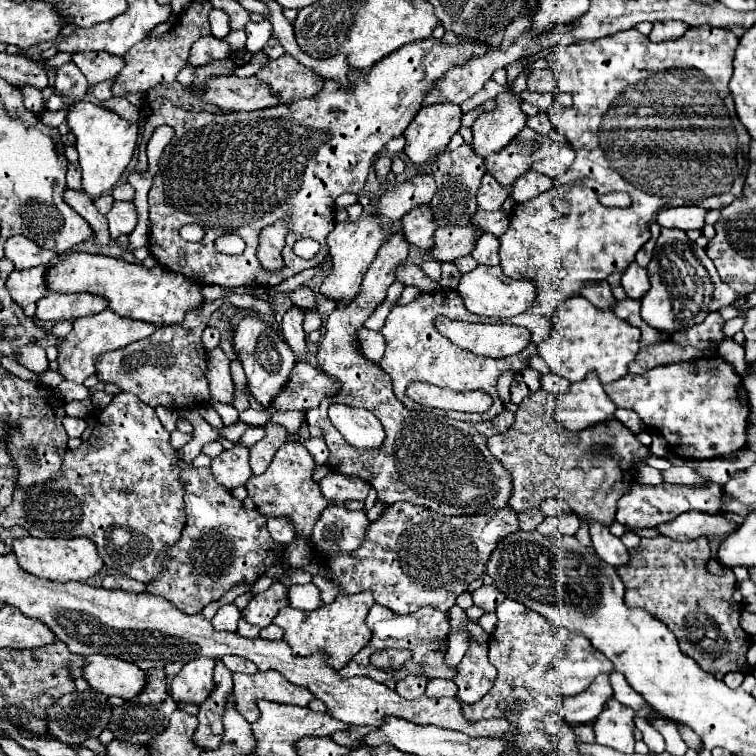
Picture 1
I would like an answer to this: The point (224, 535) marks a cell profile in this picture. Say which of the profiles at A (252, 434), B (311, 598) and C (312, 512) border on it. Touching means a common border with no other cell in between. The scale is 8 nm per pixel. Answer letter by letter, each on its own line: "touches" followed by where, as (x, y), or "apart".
A: apart
B: apart
C: touches (260, 513)

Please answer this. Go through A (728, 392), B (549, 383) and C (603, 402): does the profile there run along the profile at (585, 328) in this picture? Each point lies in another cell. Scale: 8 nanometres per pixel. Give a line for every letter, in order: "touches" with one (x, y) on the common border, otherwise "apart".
A: touches (615, 380)
B: touches (561, 376)
C: touches (586, 375)

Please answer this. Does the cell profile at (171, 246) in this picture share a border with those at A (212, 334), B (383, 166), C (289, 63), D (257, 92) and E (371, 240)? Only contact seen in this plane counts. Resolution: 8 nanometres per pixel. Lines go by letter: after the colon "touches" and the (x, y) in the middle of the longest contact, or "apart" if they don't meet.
A: apart
B: touches (376, 157)
C: touches (306, 97)
D: touches (252, 110)
E: touches (326, 236)

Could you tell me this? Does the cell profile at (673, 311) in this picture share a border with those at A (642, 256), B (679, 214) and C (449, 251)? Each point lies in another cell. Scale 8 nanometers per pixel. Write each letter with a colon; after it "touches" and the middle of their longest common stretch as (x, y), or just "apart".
A: touches (651, 254)
B: touches (674, 228)
C: apart

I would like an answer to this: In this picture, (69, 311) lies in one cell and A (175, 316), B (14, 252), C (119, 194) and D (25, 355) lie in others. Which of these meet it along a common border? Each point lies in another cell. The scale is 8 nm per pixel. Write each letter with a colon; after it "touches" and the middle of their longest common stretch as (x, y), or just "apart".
A: touches (82, 292)
B: apart
C: apart
D: apart

